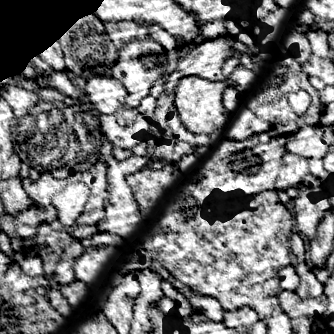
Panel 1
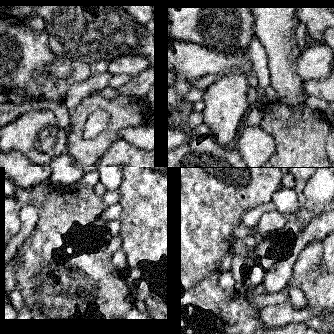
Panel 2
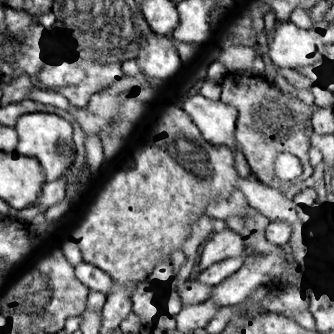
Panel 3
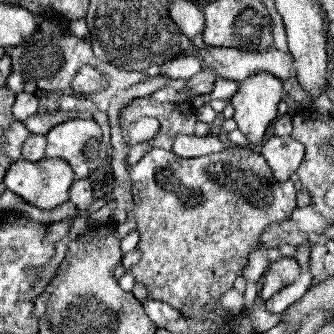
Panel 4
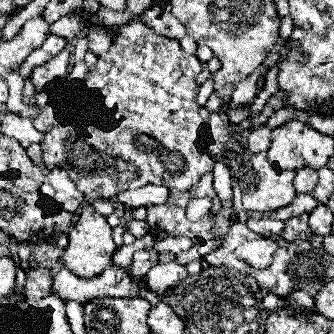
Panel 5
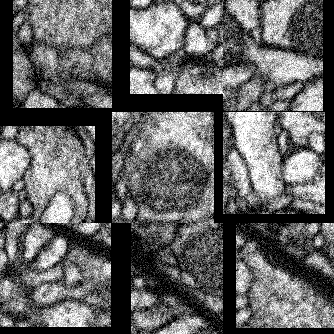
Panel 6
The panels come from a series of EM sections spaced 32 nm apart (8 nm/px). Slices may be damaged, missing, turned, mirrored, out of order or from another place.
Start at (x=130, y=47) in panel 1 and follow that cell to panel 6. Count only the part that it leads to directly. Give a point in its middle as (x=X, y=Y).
(x=297, y=19)

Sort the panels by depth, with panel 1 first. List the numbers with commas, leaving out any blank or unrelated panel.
1, 3, 5, 4, 6, 2

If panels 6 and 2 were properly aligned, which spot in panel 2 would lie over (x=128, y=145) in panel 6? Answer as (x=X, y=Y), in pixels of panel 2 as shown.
(x=22, y=255)

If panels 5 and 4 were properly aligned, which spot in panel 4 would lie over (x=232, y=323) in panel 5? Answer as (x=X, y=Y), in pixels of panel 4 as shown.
(x=121, y=12)

